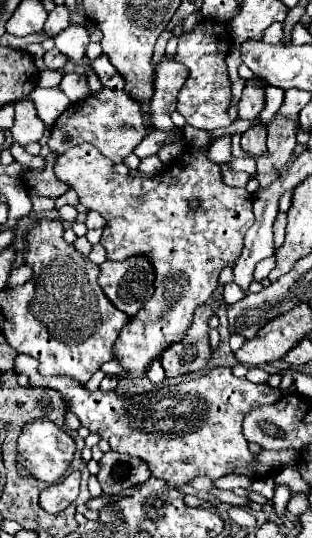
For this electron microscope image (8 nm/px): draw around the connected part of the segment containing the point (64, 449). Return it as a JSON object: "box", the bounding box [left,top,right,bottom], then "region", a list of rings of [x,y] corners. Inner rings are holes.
{"box":[19,419,76,484],"region":[[[37,419],[31,427],[25,427],[19,437],[19,465],[21,475],[33,475],[45,483],[55,484],[66,473],[76,453],[76,444],[72,437],[61,431],[57,425],[51,425],[47,419]]]}

